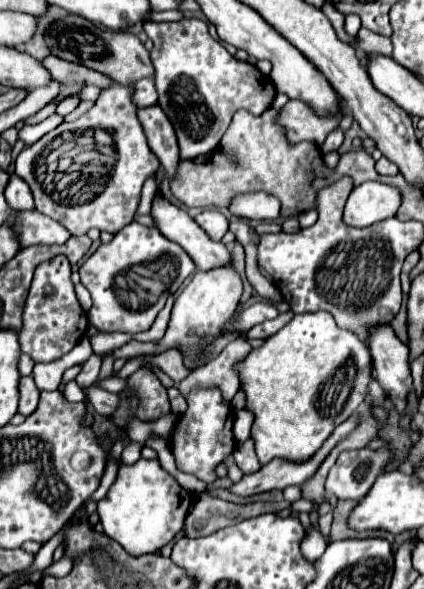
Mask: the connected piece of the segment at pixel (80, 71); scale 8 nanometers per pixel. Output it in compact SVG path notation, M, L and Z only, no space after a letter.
M48 56L44 62L42 62L46 68L50 68L50 74L54 80L62 82L64 88L72 86L72 84L94 84L98 86L100 90L106 90L112 80L96 70L90 70L82 64L76 64L76 62L68 62L68 60L62 60L58 56Z

